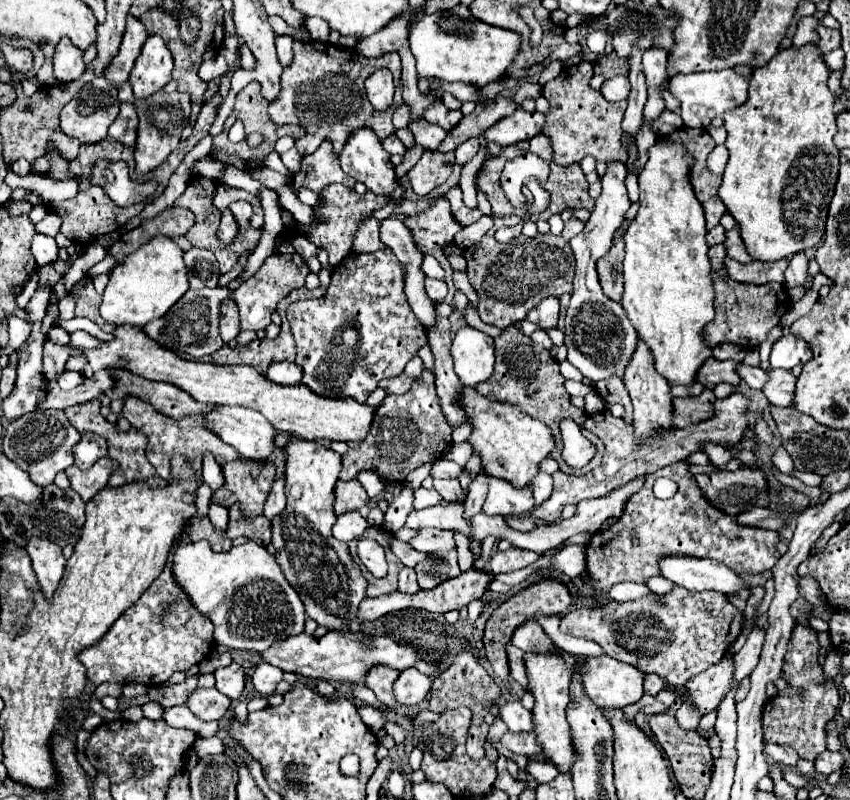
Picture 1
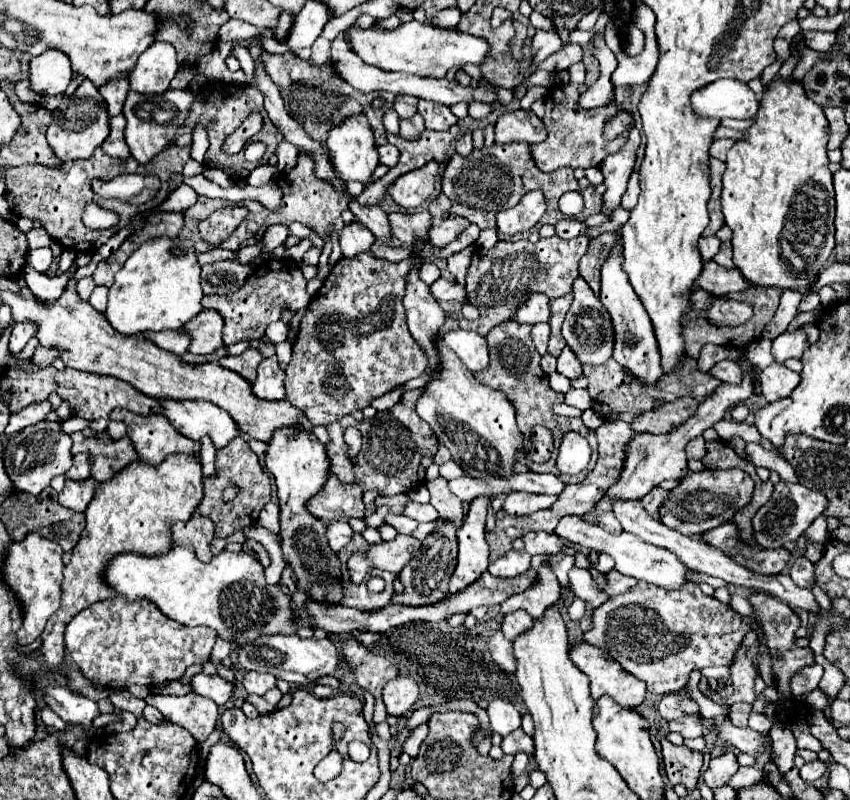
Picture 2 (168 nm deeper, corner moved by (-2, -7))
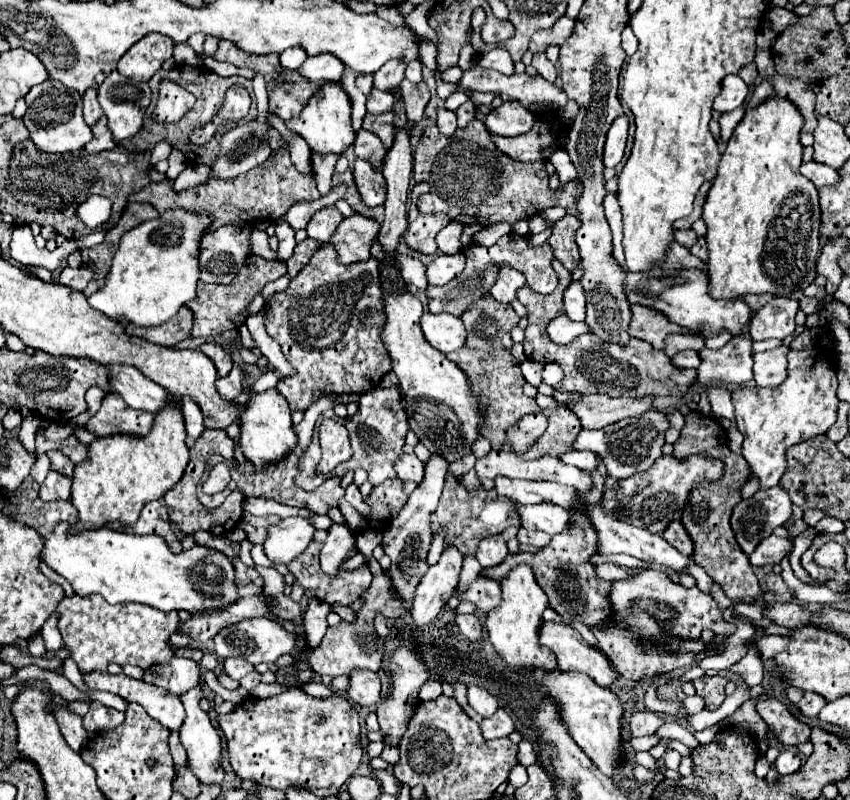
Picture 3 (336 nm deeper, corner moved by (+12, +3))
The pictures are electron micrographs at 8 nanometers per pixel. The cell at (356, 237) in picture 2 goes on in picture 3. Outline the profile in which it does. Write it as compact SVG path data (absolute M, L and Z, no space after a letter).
M325 207L311 217L311 221L305 229L311 239L317 239L319 243L327 243L329 237L333 237L333 233L341 221L343 221L343 215L335 207Z

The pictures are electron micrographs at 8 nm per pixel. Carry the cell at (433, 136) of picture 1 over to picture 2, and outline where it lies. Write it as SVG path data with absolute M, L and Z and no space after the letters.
M415 113L411 119L399 119L399 135L405 139L415 139L425 131L423 117Z

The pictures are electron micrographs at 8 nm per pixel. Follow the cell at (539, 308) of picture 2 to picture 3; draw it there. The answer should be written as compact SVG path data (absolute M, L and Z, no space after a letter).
M501 265L501 273L497 277L497 283L491 289L491 295L499 301L509 305L511 301L517 299L517 289L521 289L521 285L525 285L525 277L511 269L509 265Z

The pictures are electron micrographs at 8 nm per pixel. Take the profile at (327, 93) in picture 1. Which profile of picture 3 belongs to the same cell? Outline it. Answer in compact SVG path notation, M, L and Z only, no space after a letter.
M219 41L219 49L217 53L213 55L217 61L227 61L227 63L233 63L237 67L255 67L257 73L261 73L267 81L267 93L269 93L269 109L271 113L277 113L281 119L285 121L291 121L293 117L301 115L301 109L303 105L309 103L309 99L321 89L321 85L325 81L319 81L319 83L313 83L305 77L301 77L297 71L289 71L289 69L283 69L281 63L279 63L279 55L277 53L267 53L267 55L255 55L255 53L245 53L243 49L237 49L237 45L233 45L233 41Z

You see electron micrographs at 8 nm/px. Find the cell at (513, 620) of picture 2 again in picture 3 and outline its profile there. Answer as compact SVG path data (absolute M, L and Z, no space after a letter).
M483 577L475 579L471 583L471 587L461 595L461 599L475 603L483 613L489 613L501 601L501 585L497 581L483 579Z

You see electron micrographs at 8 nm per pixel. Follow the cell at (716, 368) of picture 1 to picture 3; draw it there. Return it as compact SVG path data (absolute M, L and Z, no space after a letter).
M553 261L553 267L559 267L559 285L553 293L549 295L541 295L535 293L531 287L521 287L517 291L517 299L527 307L529 311L529 325L525 331L525 355L535 359L535 361L545 361L545 363L559 363L565 371L565 379L557 385L557 391L579 391L583 395L587 393L605 393L605 395L627 395L627 397L645 397L645 395L653 395L655 403L653 407L657 409L669 409L675 407L691 389L691 385L695 383L697 371L695 369L679 369L673 365L671 357L665 355L665 351L657 351L653 349L649 343L641 341L641 339L631 339L625 347L621 345L609 345L609 343L601 343L599 337L595 337L593 333L587 335L579 335L575 337L571 343L567 345L555 345L549 335L547 335L547 323L557 317L563 315L563 291L567 289L571 275L567 273L567 269L561 265L561 261Z

